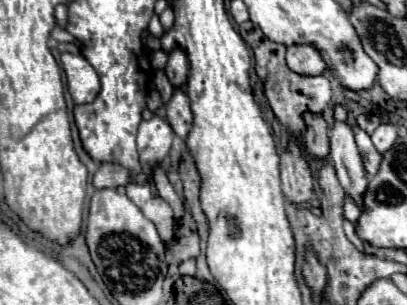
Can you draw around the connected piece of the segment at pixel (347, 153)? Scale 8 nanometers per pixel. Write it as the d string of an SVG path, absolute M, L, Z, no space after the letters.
M336 106L334 118L336 118L336 122L334 122L334 130L330 136L330 160L336 168L336 176L344 188L344 192L348 192L348 196L358 204L358 208L364 210L362 196L368 188L370 176L364 168L362 156L354 142L354 134L352 134L350 126L346 124L346 108Z

